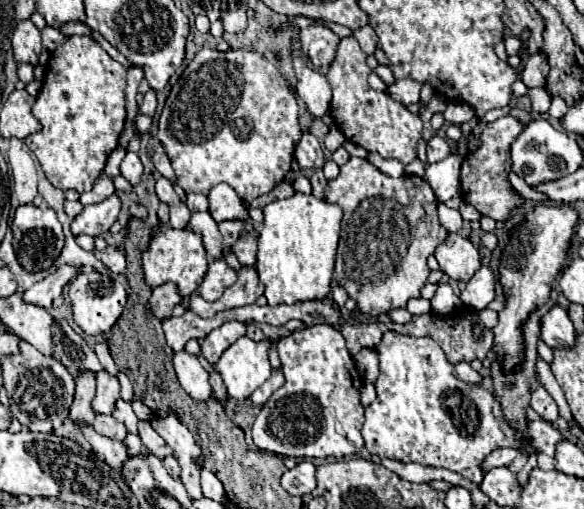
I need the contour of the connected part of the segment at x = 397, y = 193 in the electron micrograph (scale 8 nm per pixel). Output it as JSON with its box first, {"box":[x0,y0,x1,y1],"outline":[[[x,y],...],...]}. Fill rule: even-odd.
{"box":[327,157,449,315],"outline":[[[351,157],[341,165],[339,177],[327,183],[327,201],[337,203],[343,209],[341,239],[335,261],[335,281],[347,289],[351,297],[357,299],[359,309],[365,315],[387,313],[395,307],[405,307],[411,297],[419,297],[421,287],[429,275],[427,259],[433,255],[435,247],[443,243],[449,231],[439,223],[437,217],[437,197],[429,183],[417,175],[401,175],[397,179],[375,169],[367,159]]]}

